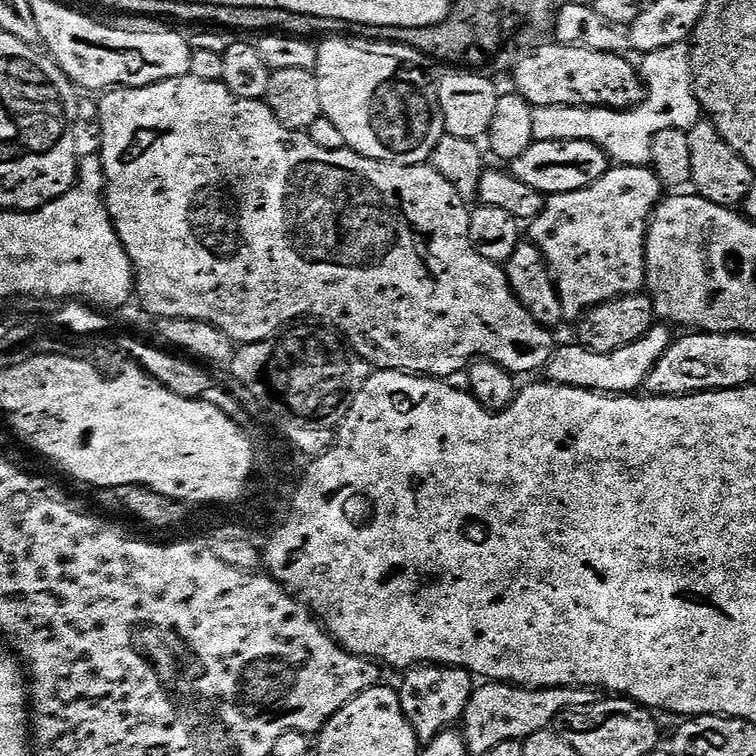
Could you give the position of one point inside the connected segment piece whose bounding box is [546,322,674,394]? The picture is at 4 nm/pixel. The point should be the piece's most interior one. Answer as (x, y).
(625, 371)

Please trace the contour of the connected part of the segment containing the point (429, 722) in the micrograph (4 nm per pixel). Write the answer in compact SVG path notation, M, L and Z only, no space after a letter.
M422 664L407 669L403 676L404 681L398 684L400 701L421 745L429 744L431 740L438 738L438 734L461 723L474 691L473 673L464 668L452 668L448 664Z

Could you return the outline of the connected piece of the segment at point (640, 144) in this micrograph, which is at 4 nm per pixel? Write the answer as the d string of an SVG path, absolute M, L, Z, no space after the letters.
M687 59L672 60L661 72L656 72L652 64L642 68L642 79L646 89L644 101L635 108L579 108L578 106L542 106L532 109L534 122L533 140L554 142L555 140L589 140L607 153L609 161L626 168L642 168L652 163L652 143L660 133L661 128L671 126L684 128L693 123L694 117L687 112L688 107L693 107L694 100L690 95L692 83L692 65Z

